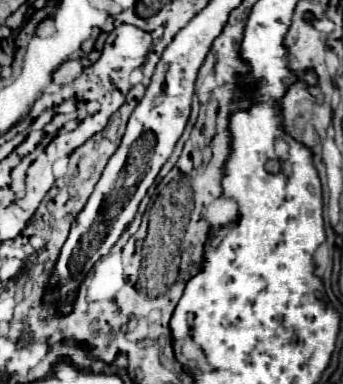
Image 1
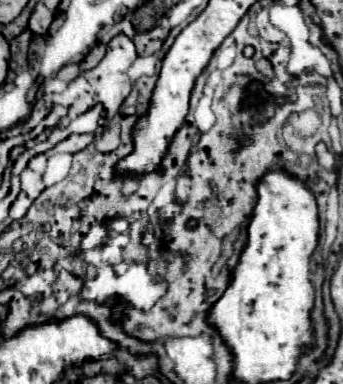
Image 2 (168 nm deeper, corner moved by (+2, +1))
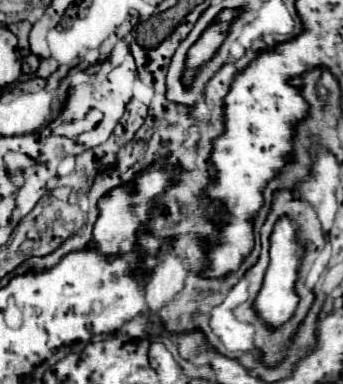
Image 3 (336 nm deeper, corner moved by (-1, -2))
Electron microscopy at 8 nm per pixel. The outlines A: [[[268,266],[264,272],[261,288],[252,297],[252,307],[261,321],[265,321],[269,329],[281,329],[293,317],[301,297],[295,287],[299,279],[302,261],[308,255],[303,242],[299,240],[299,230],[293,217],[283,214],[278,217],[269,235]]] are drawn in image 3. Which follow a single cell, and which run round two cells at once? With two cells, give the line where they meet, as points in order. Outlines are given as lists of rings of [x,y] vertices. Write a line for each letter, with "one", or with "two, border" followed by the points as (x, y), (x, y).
A: one

